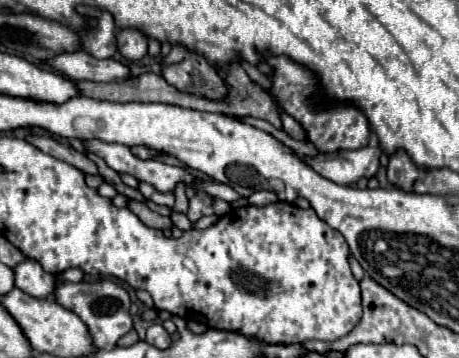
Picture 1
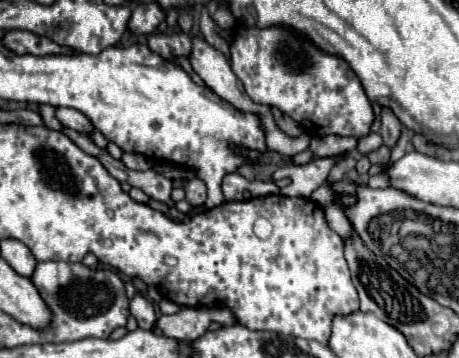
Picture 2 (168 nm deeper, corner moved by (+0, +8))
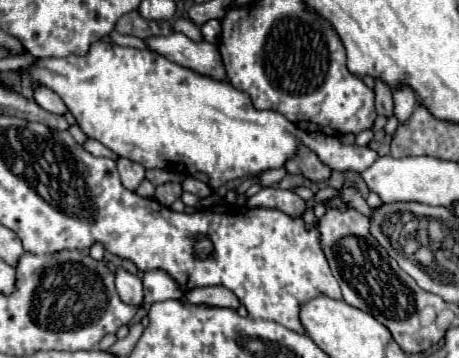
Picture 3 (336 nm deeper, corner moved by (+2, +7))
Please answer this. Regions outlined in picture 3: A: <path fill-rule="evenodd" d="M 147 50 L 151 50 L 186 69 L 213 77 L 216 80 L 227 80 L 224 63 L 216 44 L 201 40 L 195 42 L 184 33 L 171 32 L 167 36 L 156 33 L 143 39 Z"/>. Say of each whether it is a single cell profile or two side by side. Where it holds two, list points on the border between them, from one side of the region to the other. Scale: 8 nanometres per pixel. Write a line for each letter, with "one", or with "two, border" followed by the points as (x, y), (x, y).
A: one

